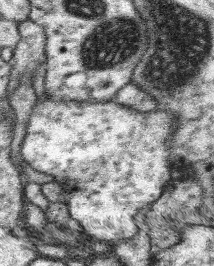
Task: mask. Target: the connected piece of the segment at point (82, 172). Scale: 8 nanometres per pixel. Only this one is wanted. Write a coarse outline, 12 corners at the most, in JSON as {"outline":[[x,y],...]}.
{"outline":[[37,97],[21,152],[111,244],[171,181],[178,121]]}

